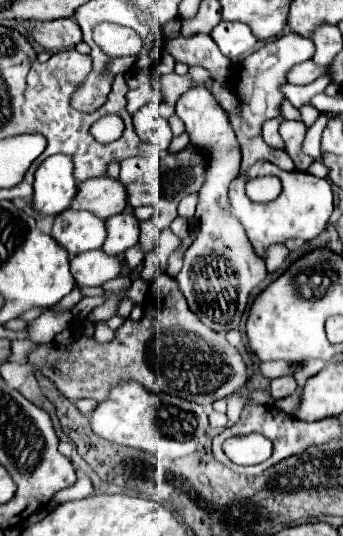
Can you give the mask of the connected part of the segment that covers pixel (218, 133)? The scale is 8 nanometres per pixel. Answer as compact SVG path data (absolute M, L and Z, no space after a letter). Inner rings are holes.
M193 84L177 100L177 116L185 122L191 142L209 152L209 160L213 160L213 164L209 164L209 176L205 176L205 184L199 190L199 204L195 212L199 236L187 250L185 264L175 280L191 312L211 330L227 334L229 330L239 328L253 288L267 276L265 262L255 256L241 224L227 214L227 188L239 174L241 150L227 112L219 106L217 98L207 86Z

